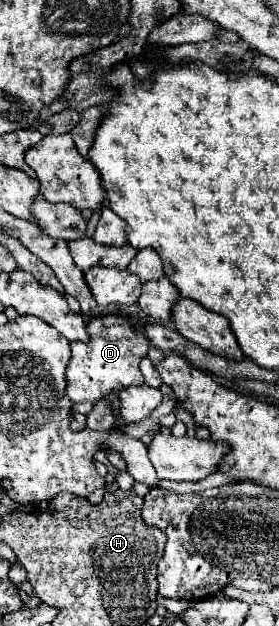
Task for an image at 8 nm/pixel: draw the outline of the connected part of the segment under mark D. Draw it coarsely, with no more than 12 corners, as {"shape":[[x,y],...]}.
{"shape":[[127,318],[87,324],[71,342],[67,398],[99,402],[145,384],[149,340]]}

